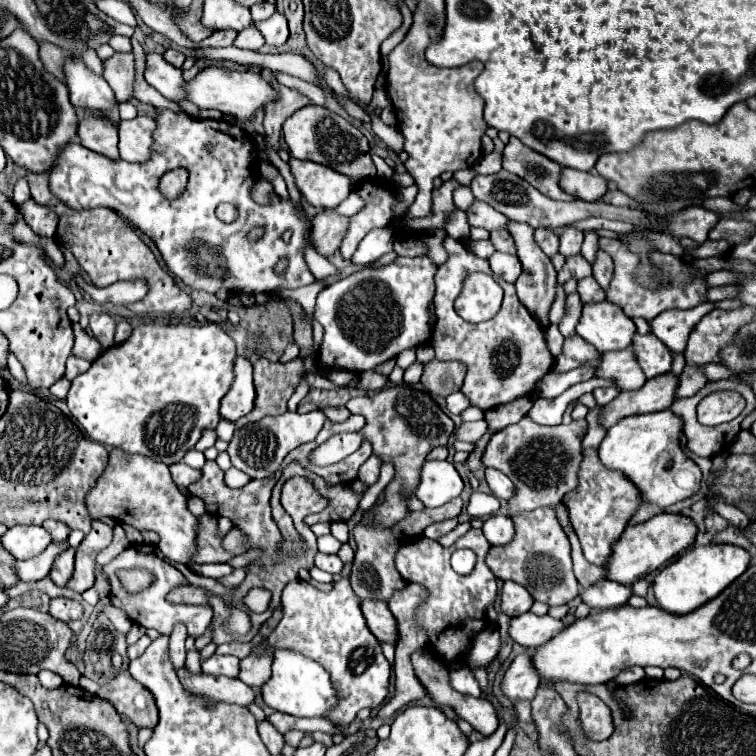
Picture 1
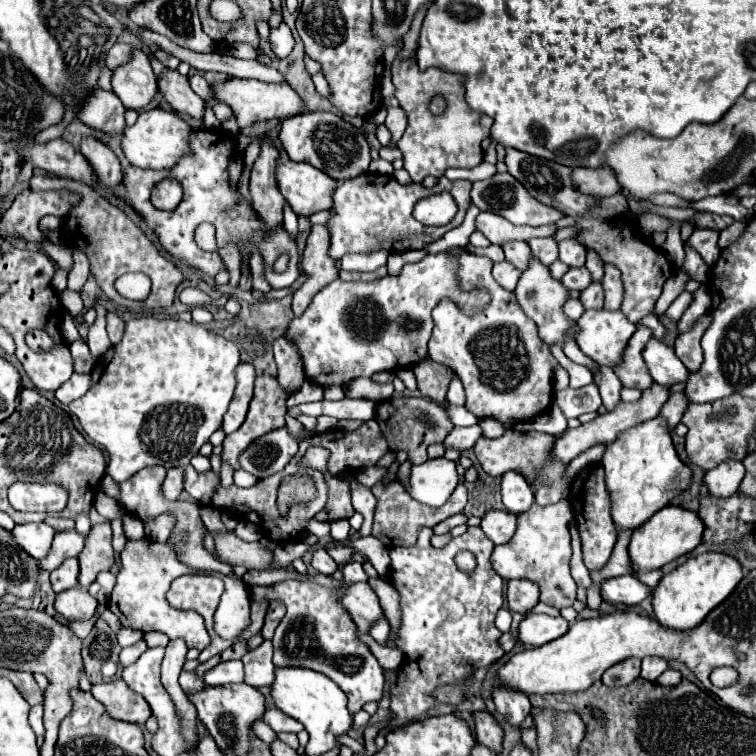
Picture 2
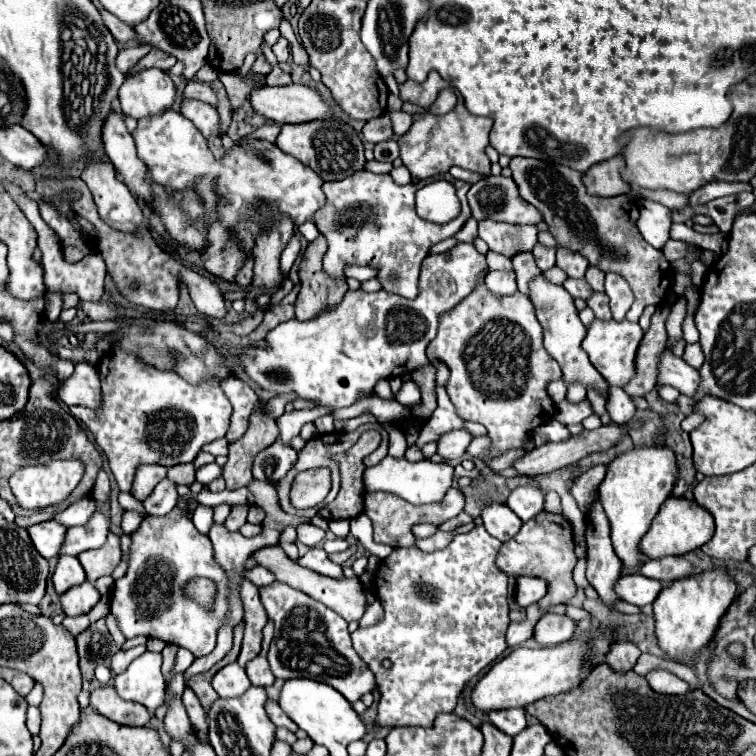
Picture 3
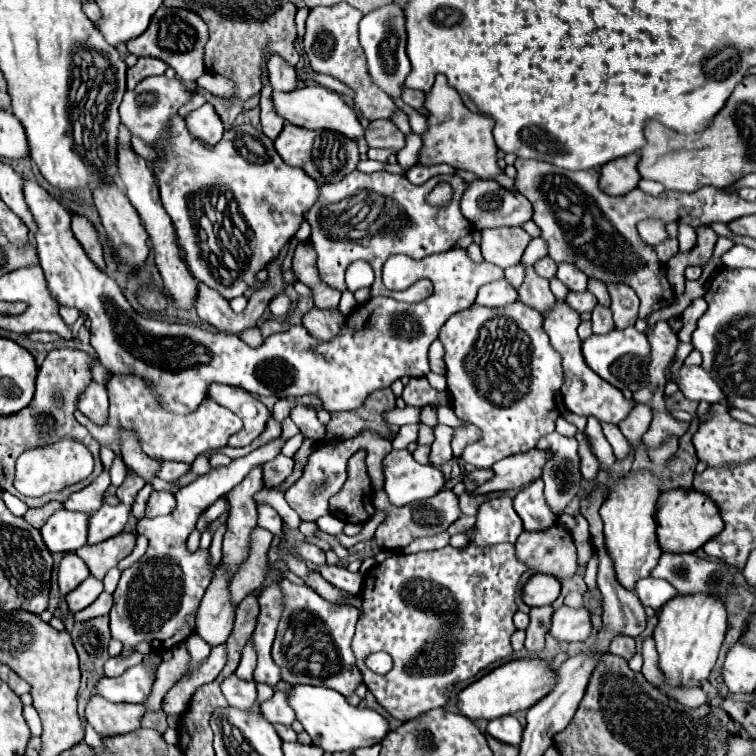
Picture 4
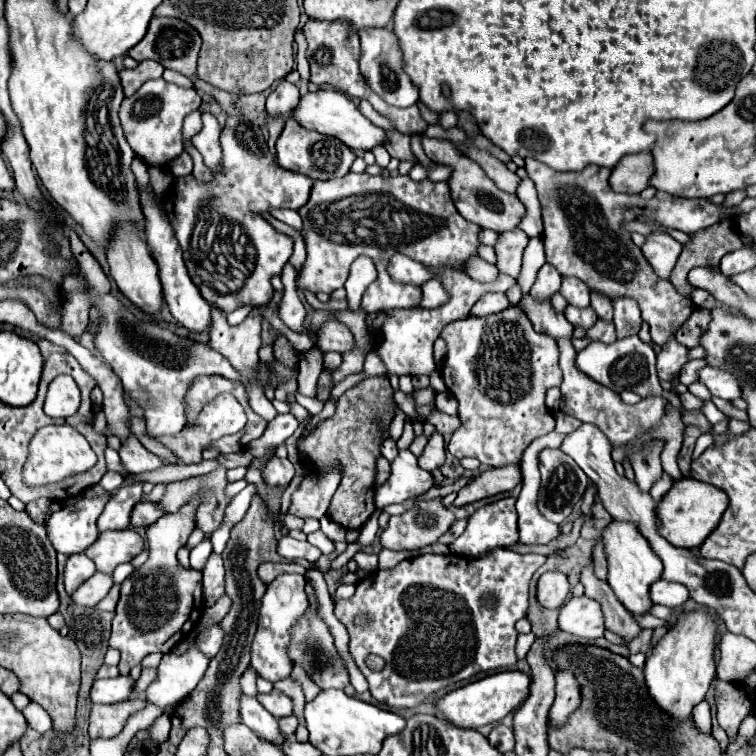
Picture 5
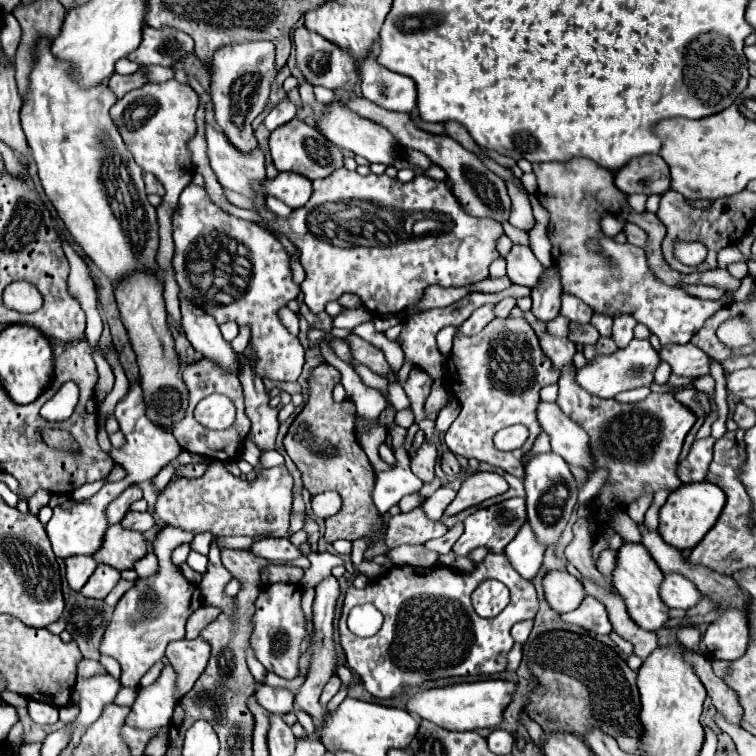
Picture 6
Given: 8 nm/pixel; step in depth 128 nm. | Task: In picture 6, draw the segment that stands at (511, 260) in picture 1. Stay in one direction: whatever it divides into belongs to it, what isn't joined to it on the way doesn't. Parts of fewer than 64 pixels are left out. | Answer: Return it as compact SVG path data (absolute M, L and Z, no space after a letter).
M490 304L478 308L478 310L460 326L460 334L462 334L462 336L476 336L476 334L494 318L492 308L494 308L494 306L490 306Z

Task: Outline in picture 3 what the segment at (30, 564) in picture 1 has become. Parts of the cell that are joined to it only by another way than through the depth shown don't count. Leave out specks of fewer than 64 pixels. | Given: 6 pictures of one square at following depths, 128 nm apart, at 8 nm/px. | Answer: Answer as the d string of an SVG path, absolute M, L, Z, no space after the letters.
M94 512L88 524L74 526L66 534L66 542L60 550L60 554L78 556L84 550L100 548L110 534L110 516L104 512Z

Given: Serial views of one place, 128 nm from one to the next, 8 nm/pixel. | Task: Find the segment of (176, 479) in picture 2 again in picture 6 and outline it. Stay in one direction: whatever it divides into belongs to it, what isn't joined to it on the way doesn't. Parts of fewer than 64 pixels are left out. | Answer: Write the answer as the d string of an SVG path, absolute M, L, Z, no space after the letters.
M128 512L120 524L124 528L128 528L128 530L146 532L146 530L150 530L154 526L154 518L148 512L144 512L144 514L140 514L140 512Z

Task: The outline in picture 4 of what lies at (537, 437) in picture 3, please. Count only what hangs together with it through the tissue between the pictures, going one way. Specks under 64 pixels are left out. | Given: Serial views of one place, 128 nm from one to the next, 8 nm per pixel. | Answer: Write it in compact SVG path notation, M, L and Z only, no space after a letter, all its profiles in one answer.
M552 432L542 436L536 448L550 452L550 458L542 468L542 480L546 484L544 498L552 508L552 514L560 516L582 488L578 442L576 438L564 438L558 432Z

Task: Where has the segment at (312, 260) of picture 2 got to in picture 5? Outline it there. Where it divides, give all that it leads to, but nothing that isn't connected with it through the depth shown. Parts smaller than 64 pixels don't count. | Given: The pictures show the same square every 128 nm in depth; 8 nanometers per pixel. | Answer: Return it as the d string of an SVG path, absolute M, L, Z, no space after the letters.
M326 322L318 332L316 346L322 352L336 350L336 352L344 354L354 348L354 338L352 338L352 332L342 322Z

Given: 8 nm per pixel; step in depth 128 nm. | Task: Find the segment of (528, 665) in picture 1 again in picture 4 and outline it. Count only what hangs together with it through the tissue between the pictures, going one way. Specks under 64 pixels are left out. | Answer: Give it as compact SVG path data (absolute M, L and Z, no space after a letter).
M500 716L500 718L494 718L488 722L488 728L486 732L504 742L504 744L510 744L510 746L518 746L520 744L520 738L522 738L522 724L514 718L514 716Z

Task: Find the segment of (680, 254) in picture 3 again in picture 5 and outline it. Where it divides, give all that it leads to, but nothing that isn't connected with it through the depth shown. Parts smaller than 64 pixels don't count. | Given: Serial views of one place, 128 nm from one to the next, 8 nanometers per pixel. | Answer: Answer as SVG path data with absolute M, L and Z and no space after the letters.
M660 232L648 234L642 244L642 254L646 256L646 260L650 262L654 272L664 280L670 280L670 274L674 268L674 258L676 258L676 254L680 254L680 250L682 250L680 242L676 242L668 234L660 234Z

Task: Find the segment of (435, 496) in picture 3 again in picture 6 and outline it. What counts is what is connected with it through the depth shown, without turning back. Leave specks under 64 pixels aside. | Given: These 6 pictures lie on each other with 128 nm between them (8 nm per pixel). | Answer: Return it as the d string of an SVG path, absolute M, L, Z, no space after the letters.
M396 448L396 464L388 472L380 472L376 476L376 486L372 492L374 506L386 514L394 504L400 502L402 496L414 494L422 488L422 482L410 470L410 456L404 448Z

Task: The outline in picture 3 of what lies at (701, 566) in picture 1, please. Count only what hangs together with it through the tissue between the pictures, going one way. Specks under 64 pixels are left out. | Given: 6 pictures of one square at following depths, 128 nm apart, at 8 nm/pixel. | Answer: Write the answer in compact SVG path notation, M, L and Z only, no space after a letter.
M722 568L706 570L690 578L676 580L670 586L664 586L660 598L656 598L654 602L658 646L664 650L664 654L670 660L684 664L694 660L712 644L720 620L736 596L738 596L738 588Z

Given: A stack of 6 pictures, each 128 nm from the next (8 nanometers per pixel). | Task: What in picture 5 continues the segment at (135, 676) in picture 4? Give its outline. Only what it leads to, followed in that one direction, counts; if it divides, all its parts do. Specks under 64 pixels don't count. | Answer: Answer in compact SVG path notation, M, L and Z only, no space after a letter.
M130 676L94 680L90 690L90 704L116 704L130 696L134 680Z

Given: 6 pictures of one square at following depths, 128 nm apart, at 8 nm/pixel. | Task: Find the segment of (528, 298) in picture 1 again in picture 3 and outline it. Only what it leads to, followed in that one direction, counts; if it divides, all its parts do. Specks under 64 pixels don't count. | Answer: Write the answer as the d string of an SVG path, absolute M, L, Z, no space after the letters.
M538 276L530 284L530 300L536 306L536 316L538 316L538 322L540 322L542 330L544 330L544 348L560 364L562 374L564 374L564 384L570 386L570 384L578 382L584 388L598 390L602 394L602 398L606 398L608 396L608 382L590 364L588 354L580 348L580 344L582 344L582 340L586 336L586 326L578 318L574 298L568 292L564 292L562 286L550 284L544 276Z

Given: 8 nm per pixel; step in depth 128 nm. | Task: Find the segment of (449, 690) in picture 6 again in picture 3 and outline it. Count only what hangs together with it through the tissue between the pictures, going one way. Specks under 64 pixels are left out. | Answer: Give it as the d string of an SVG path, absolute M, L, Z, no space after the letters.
M574 638L552 648L514 648L504 660L496 662L482 680L478 680L470 694L474 708L482 712L502 708L526 708L528 704L534 704L536 700L542 700L546 696L568 692L572 686L582 682L580 674L586 656L584 650L588 650L586 644L590 644L590 640Z

